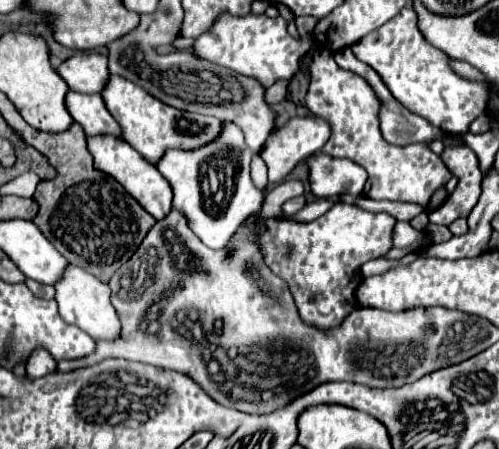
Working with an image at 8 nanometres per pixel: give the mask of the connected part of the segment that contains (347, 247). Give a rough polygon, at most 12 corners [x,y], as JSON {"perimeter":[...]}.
{"perimeter":[[337,203],[309,223],[247,219],[301,321],[339,327],[387,213]]}

